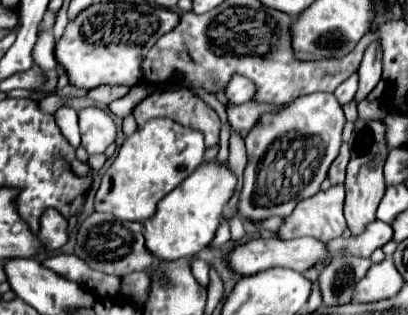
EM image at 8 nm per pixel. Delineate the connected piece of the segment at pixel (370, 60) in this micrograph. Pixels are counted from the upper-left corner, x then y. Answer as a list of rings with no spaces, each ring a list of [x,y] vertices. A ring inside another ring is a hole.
[[[371,43],[365,49],[361,67],[359,67],[359,89],[355,95],[355,101],[363,101],[367,93],[379,83],[381,79],[381,47],[377,43]]]

